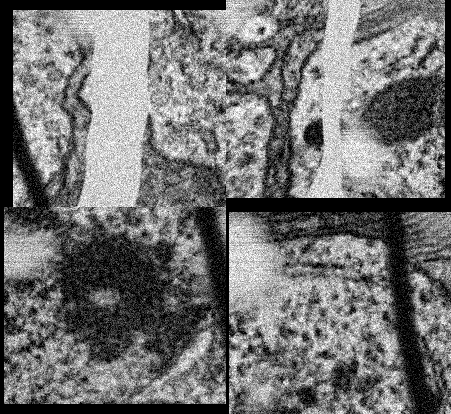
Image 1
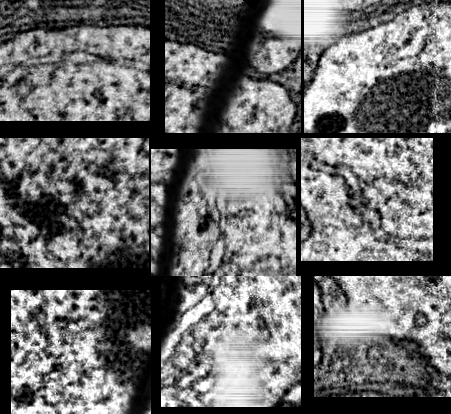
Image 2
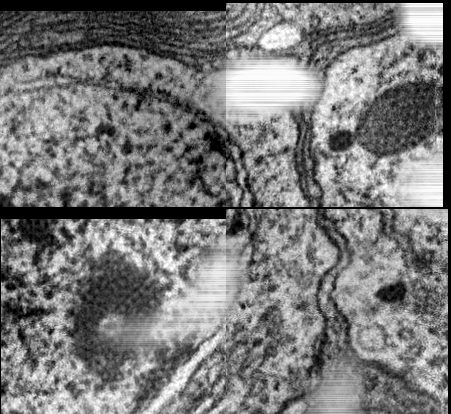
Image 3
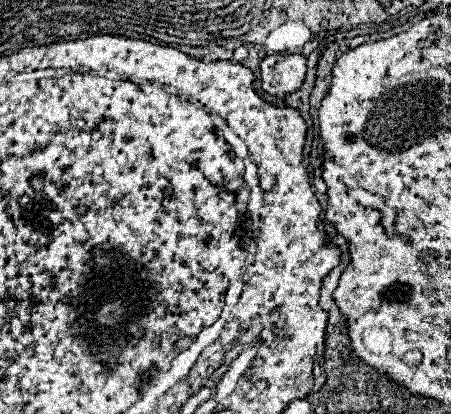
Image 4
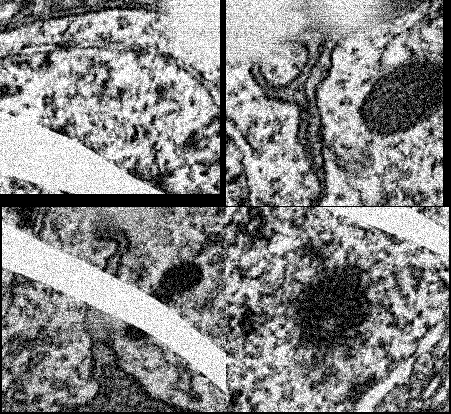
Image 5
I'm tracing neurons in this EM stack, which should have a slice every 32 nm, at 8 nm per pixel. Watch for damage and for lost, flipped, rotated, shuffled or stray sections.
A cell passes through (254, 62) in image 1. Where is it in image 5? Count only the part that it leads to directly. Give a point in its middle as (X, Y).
(281, 63)

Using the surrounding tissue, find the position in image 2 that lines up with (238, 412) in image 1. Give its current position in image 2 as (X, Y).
(13, 202)

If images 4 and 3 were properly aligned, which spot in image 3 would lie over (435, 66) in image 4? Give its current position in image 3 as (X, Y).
(426, 69)

